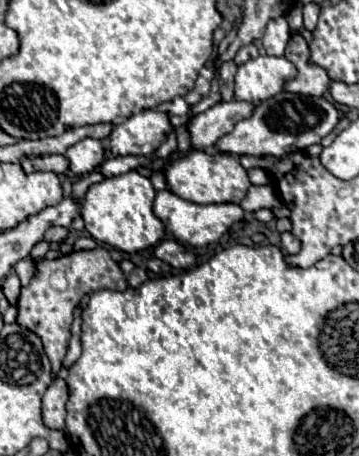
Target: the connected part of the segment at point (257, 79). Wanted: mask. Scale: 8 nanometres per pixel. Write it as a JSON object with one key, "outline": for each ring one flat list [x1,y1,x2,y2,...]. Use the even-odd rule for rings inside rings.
{"outline":[[261,55,249,59,237,69,235,75,235,99,247,103,259,103,279,95,287,81,295,79,297,69,287,57]]}

